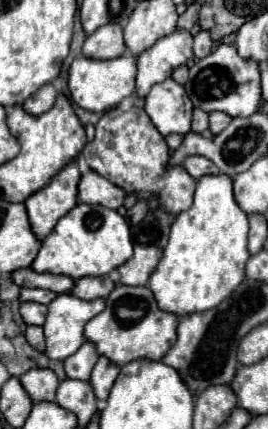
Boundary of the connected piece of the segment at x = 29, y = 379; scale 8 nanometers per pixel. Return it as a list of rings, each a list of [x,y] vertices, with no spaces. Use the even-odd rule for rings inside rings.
[[[34,367],[20,377],[20,383],[26,389],[26,393],[32,397],[32,401],[36,401],[36,403],[38,401],[54,401],[58,377],[52,369]]]

